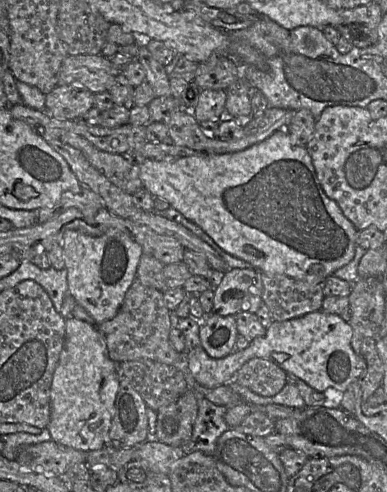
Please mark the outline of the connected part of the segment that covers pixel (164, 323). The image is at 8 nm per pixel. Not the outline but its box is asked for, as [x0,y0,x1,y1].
[95,280,243,407]

